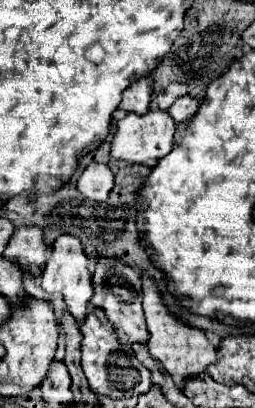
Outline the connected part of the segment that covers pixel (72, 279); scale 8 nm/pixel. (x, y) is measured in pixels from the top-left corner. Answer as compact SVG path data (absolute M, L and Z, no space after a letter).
M62 233L50 251L50 259L46 261L44 269L42 269L42 277L40 277L40 287L48 293L62 293L64 295L64 303L66 309L78 319L82 321L88 313L88 301L92 297L92 275L88 269L88 257L82 249L82 241L78 241L78 237L72 237L70 233Z

